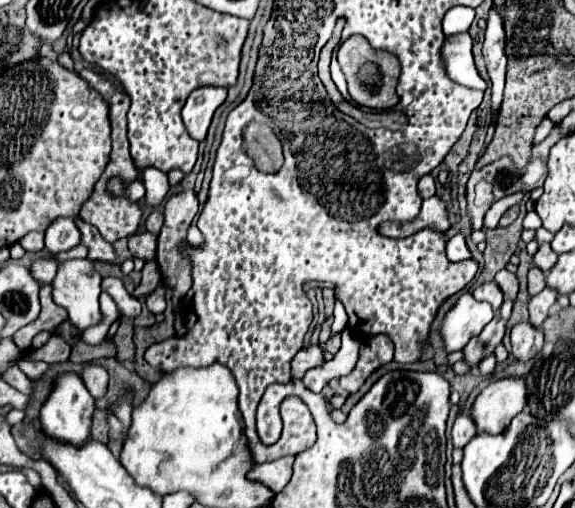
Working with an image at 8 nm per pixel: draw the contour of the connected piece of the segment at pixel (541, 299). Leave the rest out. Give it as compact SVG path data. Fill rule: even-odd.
M546 286L540 294L536 294L536 296L530 298L528 312L530 312L530 324L532 326L540 326L548 318L550 306L556 302L556 296L558 296L558 292L554 288Z

